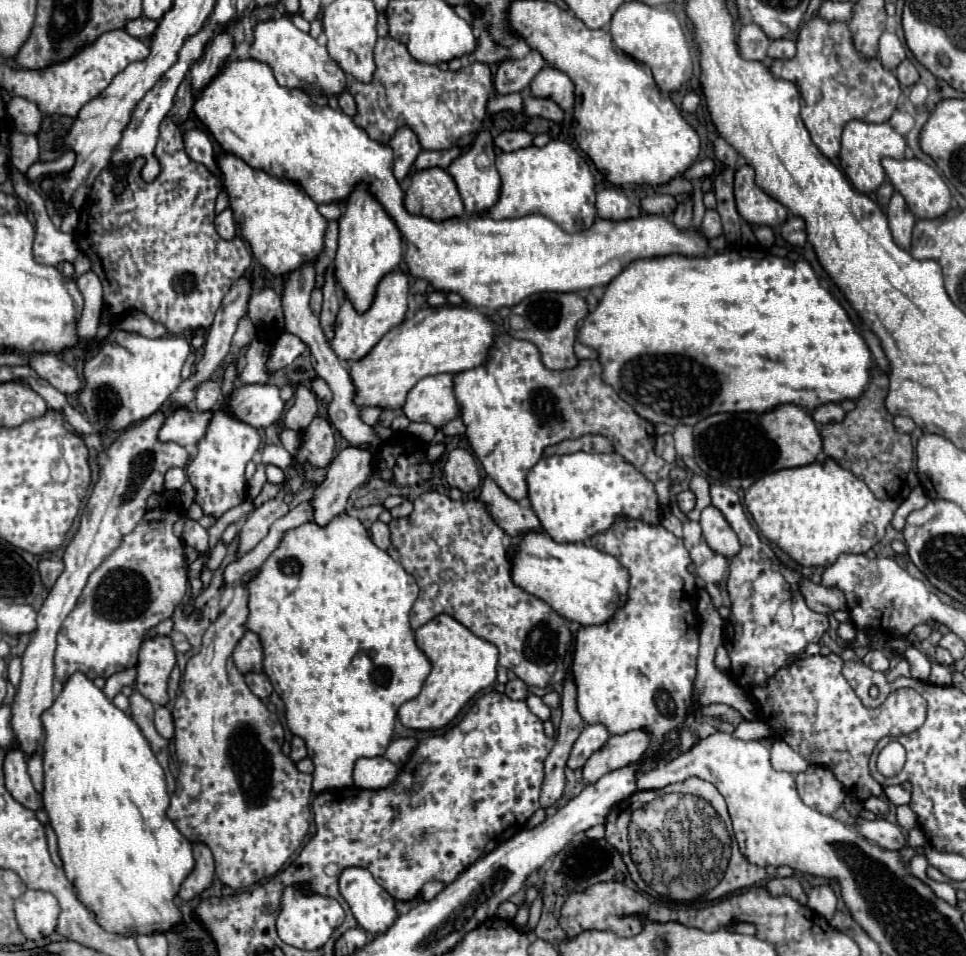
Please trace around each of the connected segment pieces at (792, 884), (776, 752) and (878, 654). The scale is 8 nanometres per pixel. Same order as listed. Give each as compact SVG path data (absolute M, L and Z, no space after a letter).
M775 877L767 883L767 889L771 895L789 895L795 901L807 905L807 895L795 877Z
M777 739L771 747L771 765L777 771L787 771L787 773L793 773L793 775L803 773L809 767L809 763L781 739Z
M871 649L865 657L863 657L863 663L867 665L867 667L871 667L873 671L887 671L889 669L889 657L883 653L883 651L875 651L875 649Z

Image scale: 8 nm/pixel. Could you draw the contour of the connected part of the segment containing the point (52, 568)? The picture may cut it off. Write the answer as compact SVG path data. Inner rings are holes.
M41 559L39 561L39 575L41 575L41 581L45 587L51 587L57 577L63 573L63 563L57 559Z

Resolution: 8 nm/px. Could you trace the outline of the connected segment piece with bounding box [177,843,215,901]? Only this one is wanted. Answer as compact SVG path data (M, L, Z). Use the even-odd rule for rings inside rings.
M195 843L193 845L193 855L195 855L195 867L189 873L189 877L183 881L177 897L181 901L189 901L195 895L199 895L203 889L207 889L213 881L215 875L215 867L213 867L213 855L209 851L207 845L203 843Z

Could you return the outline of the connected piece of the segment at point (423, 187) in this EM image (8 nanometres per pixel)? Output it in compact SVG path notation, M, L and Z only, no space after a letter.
M439 167L417 171L411 177L405 193L405 209L411 215L423 215L431 221L449 221L465 213L455 181Z

